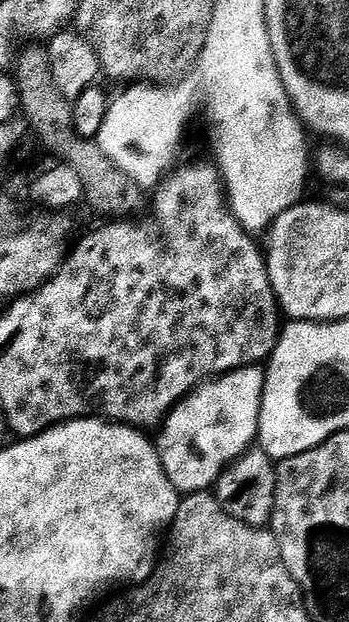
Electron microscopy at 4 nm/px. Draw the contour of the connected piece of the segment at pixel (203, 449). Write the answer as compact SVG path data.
M261 366L229 371L177 403L157 432L156 450L162 471L179 493L206 493L235 460L251 450L258 437L258 418L266 373Z

